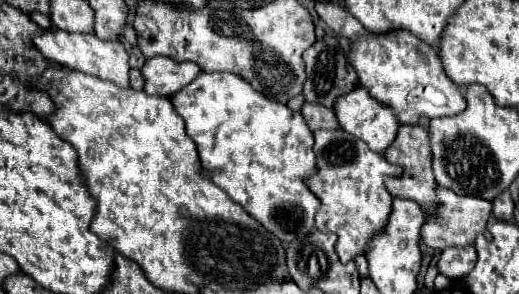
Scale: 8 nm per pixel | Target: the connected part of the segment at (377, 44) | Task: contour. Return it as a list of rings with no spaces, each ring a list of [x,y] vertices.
[[[390,30],[350,40],[348,62],[356,70],[358,82],[368,90],[368,94],[388,106],[402,124],[418,122],[420,116],[454,116],[466,108],[466,100],[458,84],[450,82],[450,78],[442,74],[436,48],[408,30]]]

